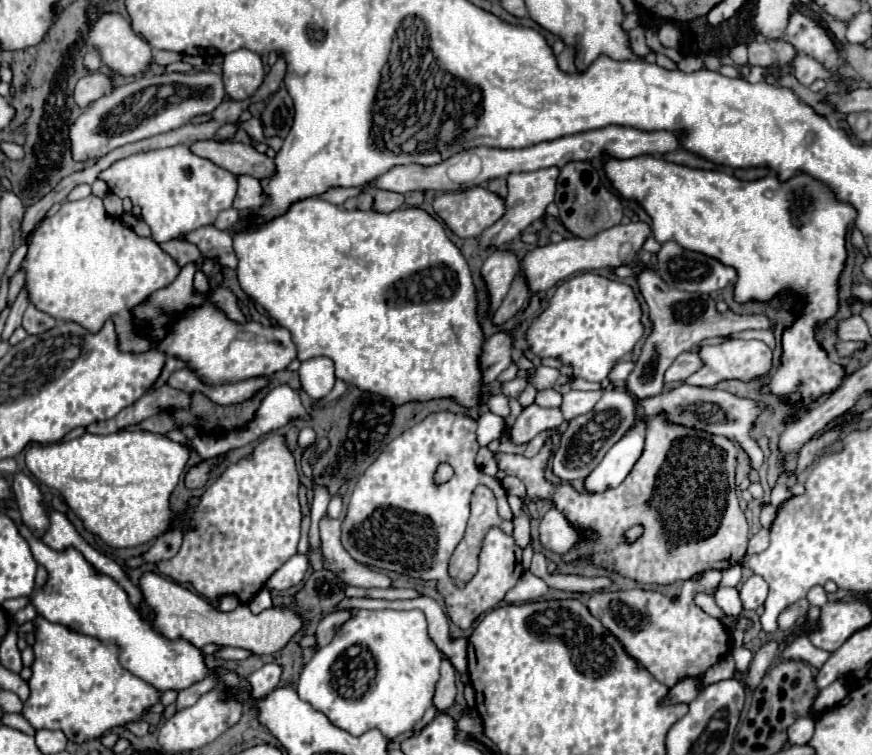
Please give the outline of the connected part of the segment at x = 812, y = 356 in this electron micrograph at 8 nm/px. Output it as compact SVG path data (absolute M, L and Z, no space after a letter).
M602 155L602 167L612 187L630 201L636 201L652 219L652 235L658 243L678 241L690 251L702 251L712 259L718 259L722 265L736 269L734 281L734 301L772 301L778 293L790 293L790 297L800 303L800 311L790 327L782 331L782 357L776 371L770 373L768 381L760 385L760 393L774 395L780 401L788 401L790 395L800 395L796 409L806 409L824 395L834 393L840 383L846 379L846 369L834 361L828 361L828 351L818 345L816 333L820 325L838 313L838 293L840 293L840 275L844 271L848 251L846 251L846 233L850 223L856 219L856 209L850 203L844 203L836 193L814 179L808 173L796 173L790 179L782 181L778 175L766 175L756 181L742 181L724 171L692 169L686 165L670 163L654 155L638 155L634 159L614 159L612 155Z

